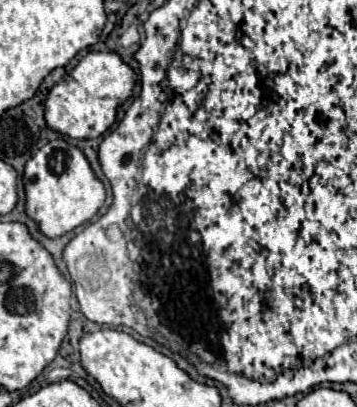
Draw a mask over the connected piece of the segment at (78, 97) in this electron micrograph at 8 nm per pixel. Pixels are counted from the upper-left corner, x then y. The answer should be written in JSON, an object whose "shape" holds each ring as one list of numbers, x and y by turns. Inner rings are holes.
{"shape":[[90,51,60,83,52,87,44,101,44,119,52,131,68,135,72,139,96,139,108,131,116,121,116,109,122,105,134,87,134,71,122,63,116,53]]}

